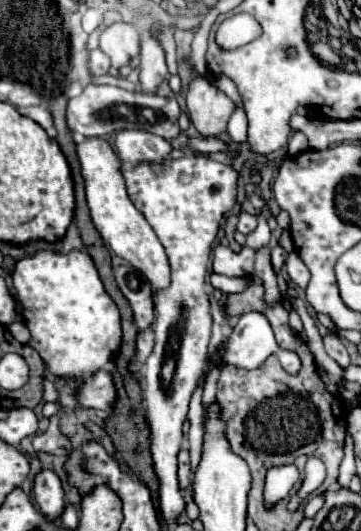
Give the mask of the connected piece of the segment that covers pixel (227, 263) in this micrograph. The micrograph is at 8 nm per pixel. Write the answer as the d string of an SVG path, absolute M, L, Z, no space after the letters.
M216 245L212 267L216 273L228 275L228 277L246 277L254 271L254 251L248 247L242 247L240 253L234 253L230 247Z

